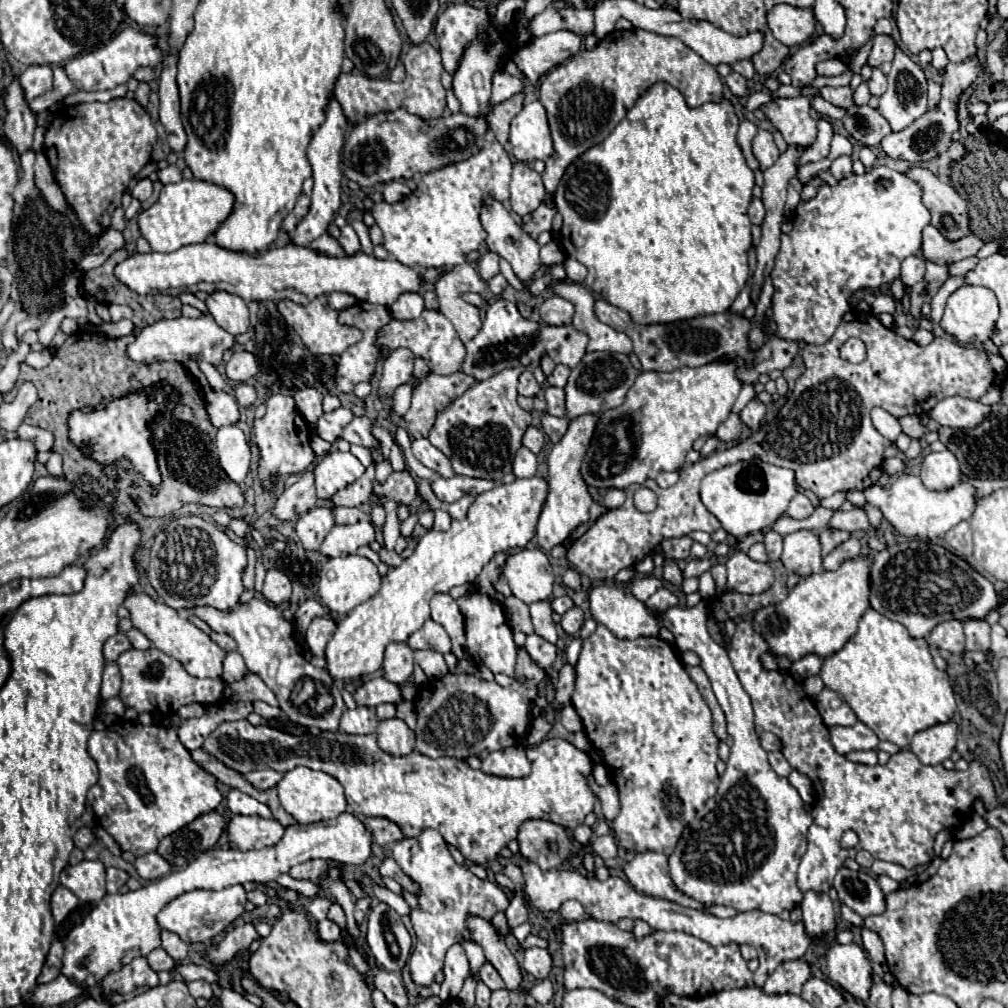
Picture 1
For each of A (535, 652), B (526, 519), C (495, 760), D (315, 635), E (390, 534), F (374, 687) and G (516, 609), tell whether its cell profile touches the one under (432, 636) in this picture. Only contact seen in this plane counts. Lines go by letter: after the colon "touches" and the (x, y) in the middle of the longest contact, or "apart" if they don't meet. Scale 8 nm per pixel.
A: apart
B: touches (418, 629)
C: apart
D: apart
E: apart
F: apart
G: apart

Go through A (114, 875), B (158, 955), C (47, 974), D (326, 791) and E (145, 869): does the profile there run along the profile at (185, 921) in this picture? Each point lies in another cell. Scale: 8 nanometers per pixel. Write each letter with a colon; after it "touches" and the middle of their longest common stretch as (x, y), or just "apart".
A: apart
B: apart
C: apart
D: apart
E: apart

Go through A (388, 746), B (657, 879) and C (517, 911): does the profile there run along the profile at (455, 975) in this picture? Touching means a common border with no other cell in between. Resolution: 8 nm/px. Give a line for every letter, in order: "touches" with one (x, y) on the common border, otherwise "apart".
A: apart
B: apart
C: apart

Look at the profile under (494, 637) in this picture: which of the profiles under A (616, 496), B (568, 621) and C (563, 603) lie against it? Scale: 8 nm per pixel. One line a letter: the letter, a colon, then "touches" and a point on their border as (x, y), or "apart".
A: apart
B: apart
C: apart

